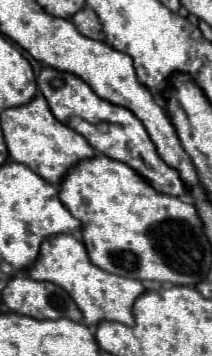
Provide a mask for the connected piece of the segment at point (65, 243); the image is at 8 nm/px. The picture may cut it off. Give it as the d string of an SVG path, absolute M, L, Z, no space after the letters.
M57 234L57 236L47 238L41 244L39 258L27 270L27 276L31 276L33 280L41 280L41 282L45 282L45 280L53 282L53 284L61 286L65 292L69 292L69 296L75 300L75 304L83 312L85 324L91 328L95 328L99 322L105 322L105 320L133 326L133 322L135 322L133 320L133 302L145 292L143 282L115 276L115 274L105 272L105 270L97 268L95 264L91 264L85 244L79 238L75 238L73 234Z

